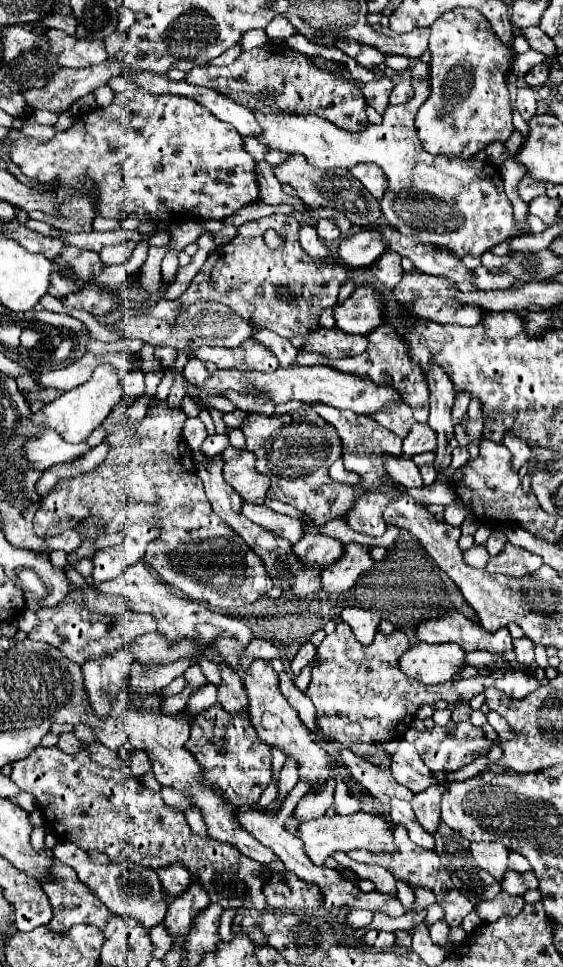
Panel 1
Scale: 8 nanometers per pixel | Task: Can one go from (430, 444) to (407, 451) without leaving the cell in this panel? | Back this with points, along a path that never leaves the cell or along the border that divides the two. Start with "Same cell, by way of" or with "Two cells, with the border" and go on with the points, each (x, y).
Same cell, by way of (419, 448)

